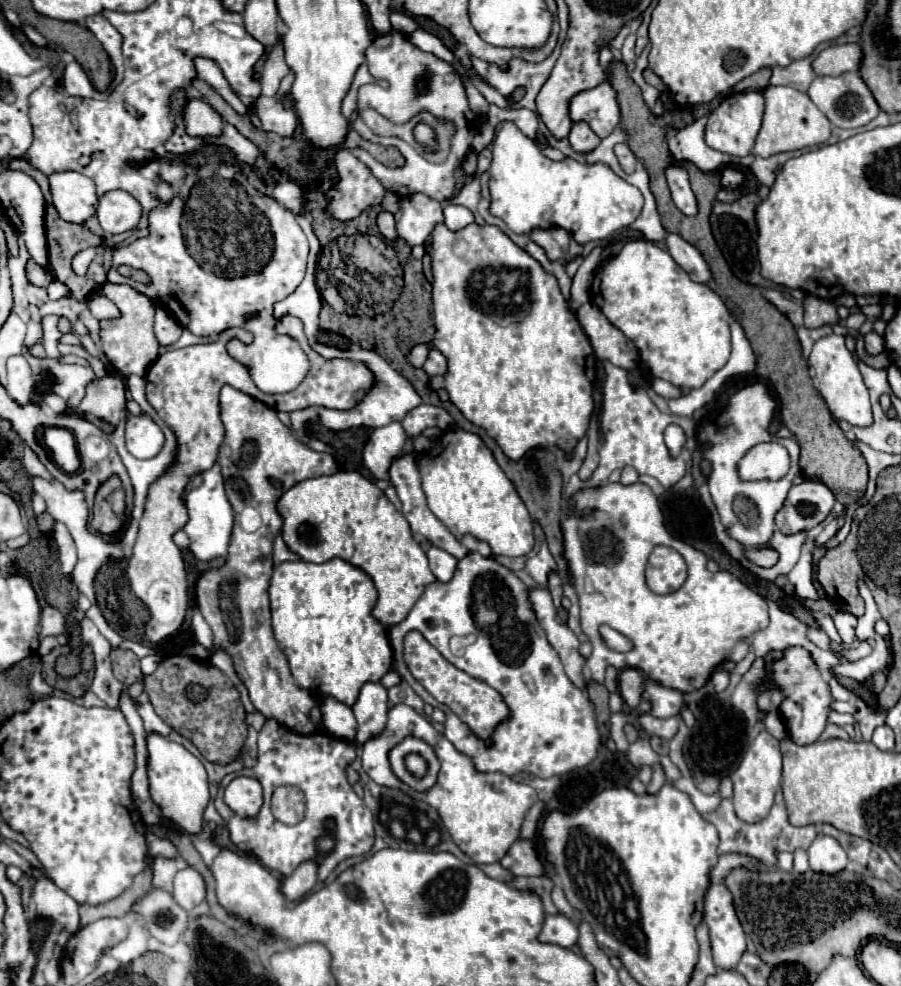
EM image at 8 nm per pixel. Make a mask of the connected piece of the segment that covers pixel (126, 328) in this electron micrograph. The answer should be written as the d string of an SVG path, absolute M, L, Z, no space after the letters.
M106 284L102 292L118 306L122 308L120 320L104 320L100 322L100 340L104 354L114 362L120 364L120 370L124 376L128 374L140 374L144 376L150 364L158 358L158 340L154 336L154 304L144 294L138 294L130 286L120 284Z

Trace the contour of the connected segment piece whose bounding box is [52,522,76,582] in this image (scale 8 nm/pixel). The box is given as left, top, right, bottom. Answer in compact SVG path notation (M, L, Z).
M56 522L54 524L54 530L52 530L52 536L58 544L58 552L60 552L60 572L62 572L62 578L72 582L72 570L74 570L74 564L76 564L76 548L74 548L74 540L68 532L68 528L62 524L62 522Z

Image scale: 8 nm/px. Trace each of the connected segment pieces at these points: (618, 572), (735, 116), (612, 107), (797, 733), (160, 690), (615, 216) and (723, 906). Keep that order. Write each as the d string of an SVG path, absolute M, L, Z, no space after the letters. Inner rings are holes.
M614 482L614 484L604 484L598 488L584 488L584 490L578 490L574 496L570 496L566 508L568 508L568 516L564 516L560 524L562 538L564 538L562 556L568 562L570 582L578 594L582 630L592 644L592 654L586 660L586 670L592 680L602 684L604 672L608 666L614 666L616 670L638 668L640 672L650 672L652 680L668 688L676 688L680 692L694 692L708 682L714 666L730 658L730 652L738 640L750 638L756 630L766 628L768 602L760 594L750 590L746 584L742 584L738 578L734 578L730 572L716 572L716 574L710 572L706 568L706 556L700 550L674 538L664 526L664 516L662 516L658 498L646 484L634 482L626 486L620 482ZM658 544L678 550L688 564L686 584L682 584L682 588L672 594L654 594L644 582L646 560L650 552L654 550L654 546ZM602 624L608 624L622 636L630 638L634 642L634 650L626 654L612 652L598 634L598 628Z
M742 92L728 96L722 104L710 114L706 126L706 144L718 152L726 152L730 156L748 156L754 140L758 136L764 114L764 96L762 92Z
M608 82L574 94L568 112L572 122L586 122L598 138L610 136L610 132L620 124L616 92Z
M798 646L786 648L786 652L782 652L782 658L772 664L772 680L776 682L776 686L780 688L780 692L784 696L778 710L782 712L782 718L786 720L790 740L794 740L796 744L816 742L826 728L832 694L830 694L828 682L822 678L822 672L818 670L818 664L812 658L812 654L806 648L798 648Z
M170 656L152 676L144 678L144 682L144 692L150 696L158 716L162 716L162 720L178 734L186 736L208 762L230 764L236 760L248 736L246 712L238 690L230 684L230 680L226 680L224 672L214 668L210 662L202 664L190 656ZM188 686L190 690L196 688L196 692L202 690L204 694L188 698Z
M502 122L494 138L494 158L488 172L492 196L490 212L502 218L516 234L554 224L570 230L578 244L604 240L612 232L630 226L644 204L640 190L618 178L606 164L586 166L572 158L552 162L512 122Z
M710 884L704 900L704 922L710 928L714 964L720 970L736 968L746 952L746 934L736 918L732 896L724 884Z

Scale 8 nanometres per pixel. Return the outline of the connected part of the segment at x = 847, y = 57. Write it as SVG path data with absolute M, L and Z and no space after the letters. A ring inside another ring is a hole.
M842 44L824 48L812 62L812 68L818 76L840 76L844 72L856 72L860 68L862 50L858 44Z

